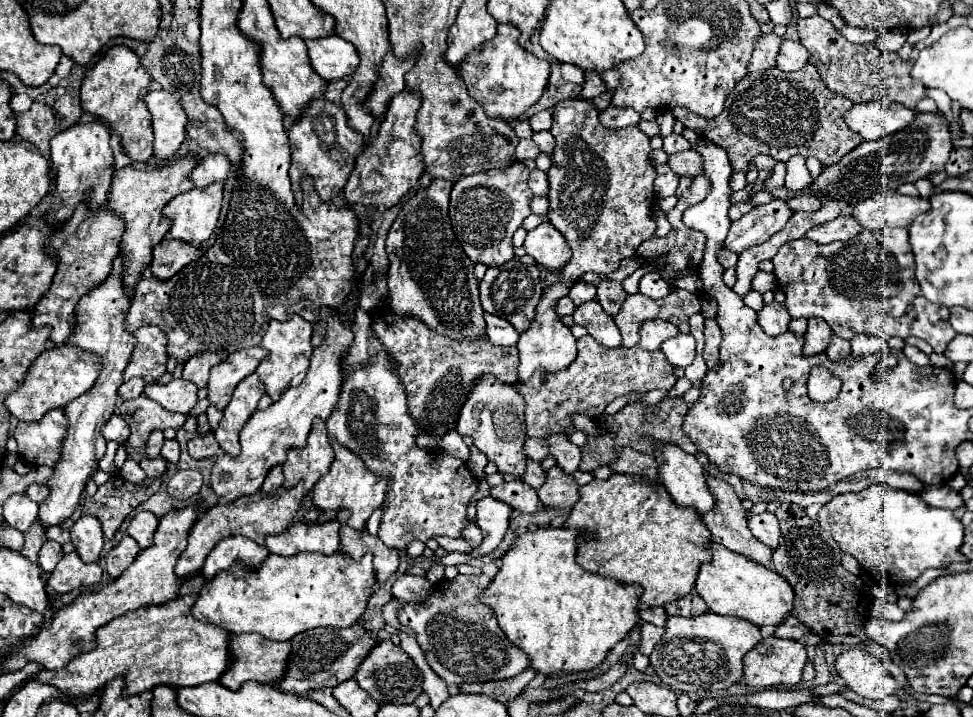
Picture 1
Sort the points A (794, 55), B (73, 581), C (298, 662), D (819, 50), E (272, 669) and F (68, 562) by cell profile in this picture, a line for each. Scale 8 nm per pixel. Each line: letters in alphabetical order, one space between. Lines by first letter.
A
B F
C
D
E

